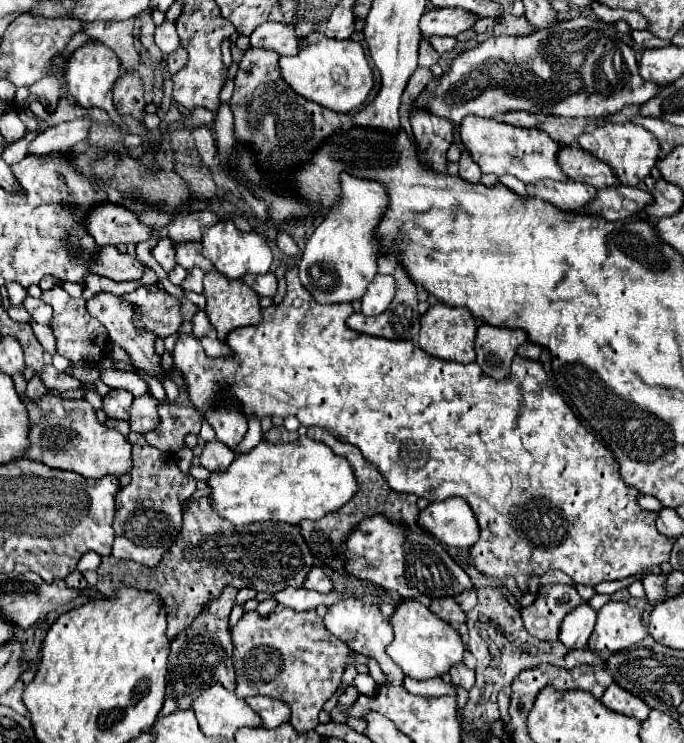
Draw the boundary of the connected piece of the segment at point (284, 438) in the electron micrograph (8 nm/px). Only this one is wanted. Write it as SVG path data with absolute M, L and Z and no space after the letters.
M273 426L273 428L263 436L265 442L289 442L289 440L293 440L293 438L297 438L297 432L287 432L285 426L281 426L281 428L275 428L275 426Z

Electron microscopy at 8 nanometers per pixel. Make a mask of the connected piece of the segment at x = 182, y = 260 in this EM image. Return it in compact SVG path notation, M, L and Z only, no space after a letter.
M199 242L177 244L177 248L175 248L175 260L185 270L191 270L191 268L199 266L203 272L209 272L213 268L213 264L209 264L209 260L205 260L205 256L201 254L201 244Z

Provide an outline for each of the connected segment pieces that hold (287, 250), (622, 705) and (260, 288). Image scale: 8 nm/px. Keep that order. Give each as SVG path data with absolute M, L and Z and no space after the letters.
M279 232L279 236L277 236L277 246L279 246L279 250L285 254L285 256L297 256L299 254L299 248L297 248L297 244L293 242L293 238L287 234L287 232Z
M609 684L609 688L605 690L601 702L603 702L607 708L619 712L619 714L635 716L635 718L639 718L639 720L645 720L645 718L649 716L649 710L651 710L641 698L633 696L631 692L625 692L625 690L623 690L621 686L617 686L617 684Z
M271 272L265 276L243 276L243 282L249 284L259 296L275 296L277 292L277 278Z

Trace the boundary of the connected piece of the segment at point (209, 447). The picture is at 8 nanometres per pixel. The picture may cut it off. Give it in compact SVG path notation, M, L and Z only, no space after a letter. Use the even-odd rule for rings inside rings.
M213 440L213 442L207 442L203 446L203 452L199 456L199 462L201 462L201 466L205 466L211 472L213 470L225 470L233 462L235 454L237 454L235 450L227 448L219 440Z

